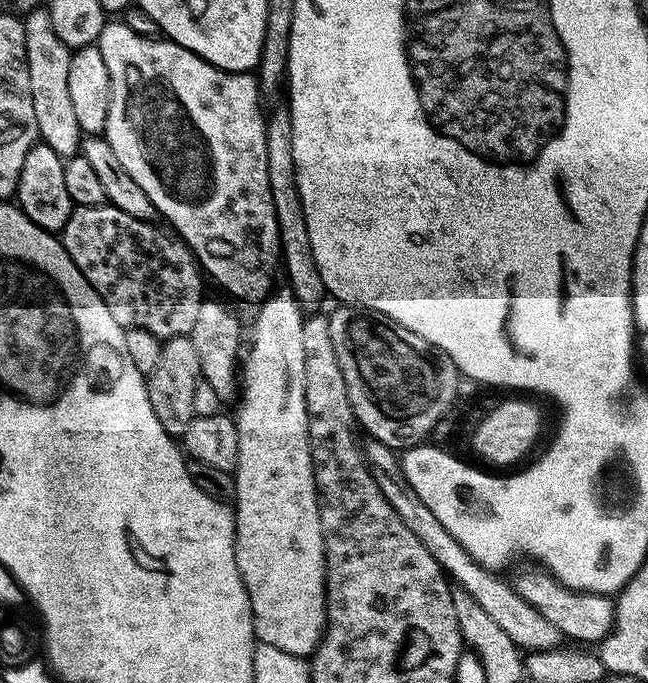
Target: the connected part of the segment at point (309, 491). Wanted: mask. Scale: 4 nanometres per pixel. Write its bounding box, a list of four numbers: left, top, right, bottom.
[234,287,328,657]

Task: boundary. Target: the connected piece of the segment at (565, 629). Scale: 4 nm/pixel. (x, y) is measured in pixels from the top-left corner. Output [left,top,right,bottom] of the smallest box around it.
[514,566,616,646]

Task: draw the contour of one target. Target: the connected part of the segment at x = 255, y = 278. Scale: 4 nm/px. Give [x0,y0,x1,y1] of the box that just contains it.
[98,22,282,302]

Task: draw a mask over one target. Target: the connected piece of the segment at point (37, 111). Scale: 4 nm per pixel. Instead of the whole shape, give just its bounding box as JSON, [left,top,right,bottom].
[23,6,82,156]

